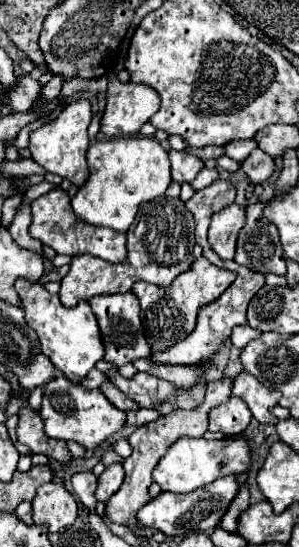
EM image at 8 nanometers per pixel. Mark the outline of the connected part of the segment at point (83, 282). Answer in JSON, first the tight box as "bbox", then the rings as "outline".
{"bbox":[59,196,195,308],"outline":[[[161,196],[143,204],[135,216],[135,222],[127,230],[127,258],[121,264],[109,264],[97,256],[81,254],[75,256],[67,276],[61,280],[59,298],[61,304],[71,308],[79,300],[89,300],[99,294],[129,292],[131,286],[139,280],[169,286],[175,276],[189,270],[193,264],[193,246],[195,246],[195,222],[193,214],[185,208],[181,198]]]}

